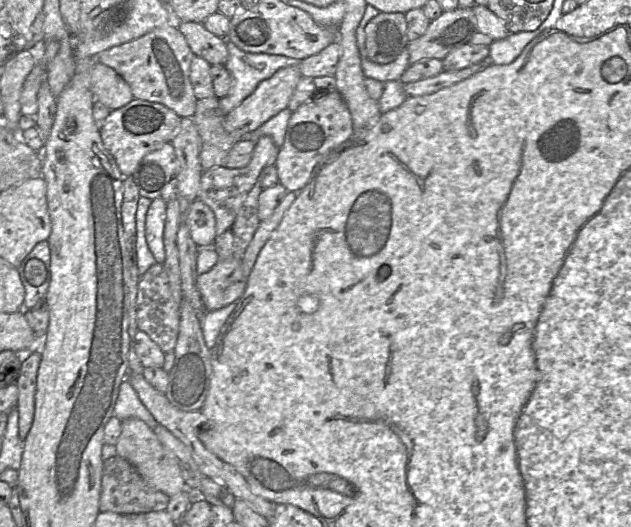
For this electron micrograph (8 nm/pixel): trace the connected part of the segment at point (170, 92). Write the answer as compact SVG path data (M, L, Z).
M179 19L100 52L96 61L112 68L129 85L135 99L161 103L181 118L192 118L197 99L189 79L194 54L178 29Z

